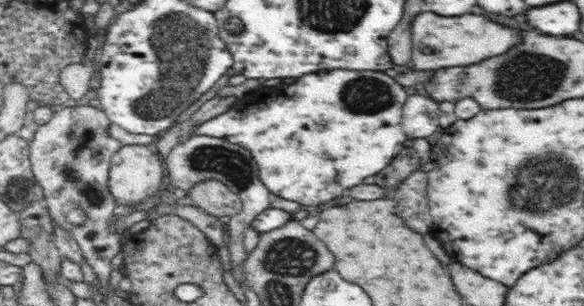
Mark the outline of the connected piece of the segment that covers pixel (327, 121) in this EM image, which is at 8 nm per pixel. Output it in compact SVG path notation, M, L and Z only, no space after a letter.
M320 70L320 72L312 72L312 74L300 76L298 80L294 81L294 84L283 84L282 86L284 88L254 89L254 92L250 96L243 97L246 98L244 102L242 100L236 102L226 112L198 125L192 133L223 138L232 144L239 144L242 148L248 150L258 165L260 181L271 192L272 197L280 196L284 200L294 200L294 202L299 202L301 205L318 207L318 204L324 204L328 200L334 200L334 198L342 196L344 190L362 184L362 180L366 180L368 176L374 176L380 170L385 170L384 168L410 142L408 135L402 128L403 106L409 95L404 91L404 87L396 83L394 77L386 75L383 71Z

